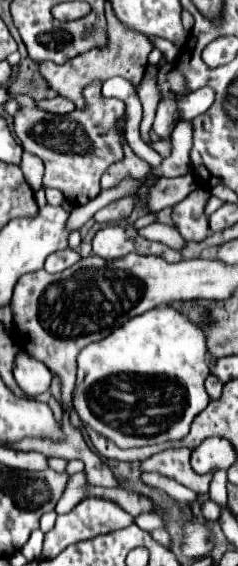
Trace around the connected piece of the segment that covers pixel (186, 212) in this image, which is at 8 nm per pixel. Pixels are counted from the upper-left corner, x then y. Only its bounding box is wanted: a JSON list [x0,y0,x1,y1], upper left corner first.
[173,188,211,242]

